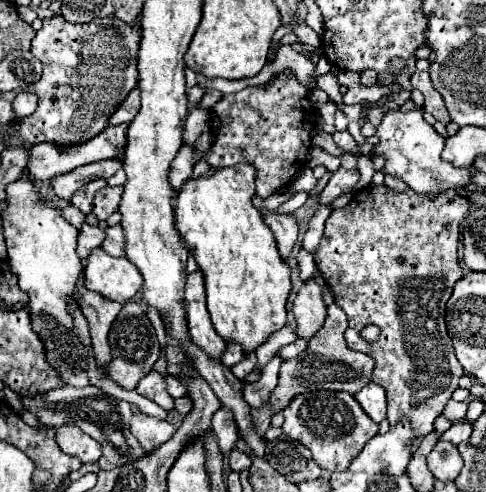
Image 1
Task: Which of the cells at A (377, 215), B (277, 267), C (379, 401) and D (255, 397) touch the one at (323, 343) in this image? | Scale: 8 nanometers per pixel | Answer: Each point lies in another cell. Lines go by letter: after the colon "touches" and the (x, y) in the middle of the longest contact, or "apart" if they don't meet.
A: touches (349, 346)
B: apart
C: touches (362, 388)
D: touches (272, 390)

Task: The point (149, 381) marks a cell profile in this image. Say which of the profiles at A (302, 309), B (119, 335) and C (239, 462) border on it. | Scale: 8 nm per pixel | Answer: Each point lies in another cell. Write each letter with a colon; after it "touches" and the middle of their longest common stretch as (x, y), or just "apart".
A: apart
B: touches (141, 378)
C: apart

